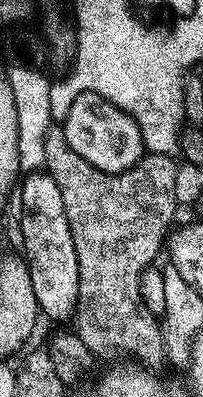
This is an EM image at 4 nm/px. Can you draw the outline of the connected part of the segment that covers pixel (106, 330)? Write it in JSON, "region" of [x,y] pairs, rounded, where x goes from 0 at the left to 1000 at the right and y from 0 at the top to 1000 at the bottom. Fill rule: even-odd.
{"region":[[[251,312],[232,330],[212,418],[296,471],[296,494],[315,499],[315,542],[335,542],[335,572],[355,572],[374,652],[394,662],[374,841],[414,859],[414,872],[433,874],[463,904],[645,899],[700,919],[803,917],[798,824],[783,801],[739,791],[700,758],[690,723],[700,688],[773,660],[759,655],[793,627],[803,635],[828,589],[862,564],[857,534],[887,526],[867,501],[867,431],[882,408],[837,395],[852,393],[724,383],[660,423],[606,436],[517,436],[355,380],[300,312]]]}

